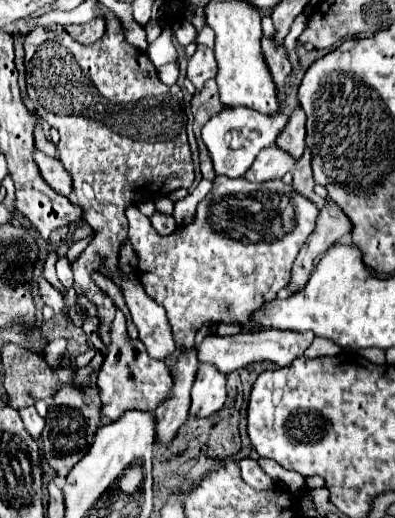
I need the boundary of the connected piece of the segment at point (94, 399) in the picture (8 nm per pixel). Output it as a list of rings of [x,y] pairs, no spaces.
[[[86,317],[86,321],[84,321],[84,331],[96,349],[96,357],[90,361],[90,365],[78,369],[78,375],[82,377],[82,385],[88,383],[88,391],[78,393],[78,389],[74,389],[74,385],[62,385],[62,389],[52,397],[50,407],[48,407],[46,429],[42,433],[42,451],[44,451],[48,465],[56,471],[58,477],[66,477],[68,471],[90,451],[94,435],[96,435],[98,427],[102,425],[102,421],[100,421],[102,419],[102,403],[100,403],[100,395],[98,395],[98,387],[96,387],[96,375],[106,357],[106,347],[100,341],[98,325],[100,325],[98,317]]]

